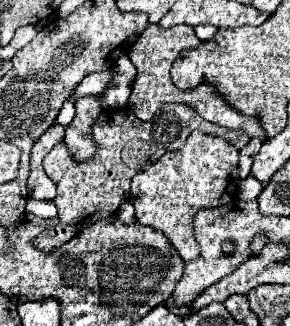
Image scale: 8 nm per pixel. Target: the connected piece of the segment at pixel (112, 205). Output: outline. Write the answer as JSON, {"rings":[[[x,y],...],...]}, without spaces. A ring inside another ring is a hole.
{"rings":[[[181,104],[163,106],[149,122],[139,120],[131,110],[103,110],[91,126],[91,136],[97,144],[97,152],[93,158],[85,162],[75,162],[63,142],[57,144],[45,156],[43,168],[47,176],[57,184],[55,206],[57,206],[59,224],[43,230],[33,244],[41,252],[51,254],[55,248],[75,238],[83,228],[99,222],[101,218],[113,216],[119,210],[119,206],[129,198],[131,176],[137,174],[139,170],[151,168],[151,164],[159,160],[165,152],[181,148],[193,130],[203,130],[205,134],[221,136],[233,146],[237,146],[237,150],[241,150],[251,140],[249,136],[245,136],[245,132],[229,130],[207,122],[189,106],[181,106]]]}

